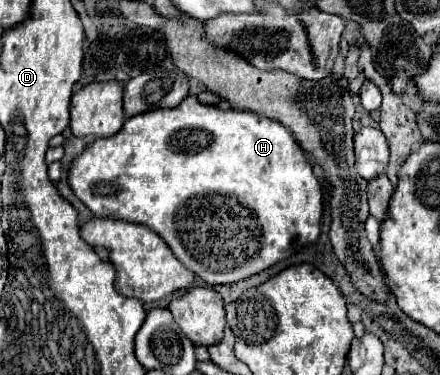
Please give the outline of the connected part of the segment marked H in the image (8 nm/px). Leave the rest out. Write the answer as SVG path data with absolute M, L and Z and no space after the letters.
M187 97L181 105L173 109L155 109L141 115L135 115L125 121L123 129L115 133L115 137L95 139L71 165L69 171L69 185L75 195L91 209L95 217L103 219L121 219L137 225L145 225L153 229L175 253L175 257L197 277L201 277L207 285L229 285L243 281L251 275L269 269L277 261L289 257L289 253L301 245L307 247L319 239L321 233L321 217L323 217L323 185L313 173L313 165L307 161L303 149L293 139L293 133L277 121L271 121L263 115L239 109L219 109L217 105L203 105L197 97Z

